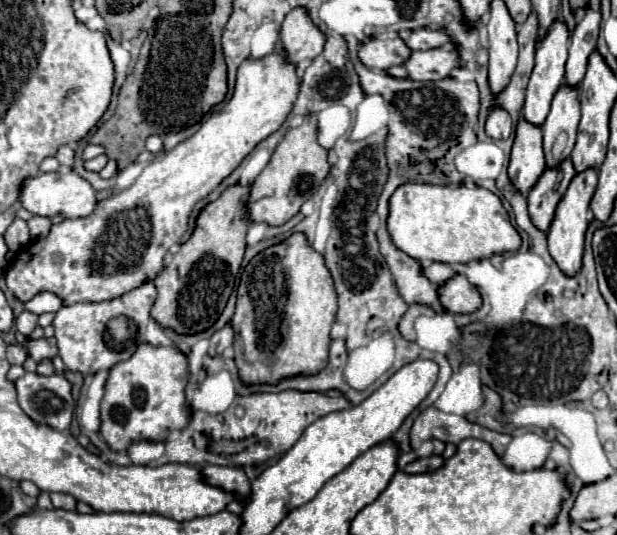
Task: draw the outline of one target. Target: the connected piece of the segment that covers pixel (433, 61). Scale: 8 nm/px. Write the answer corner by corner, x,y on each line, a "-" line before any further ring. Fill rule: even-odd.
442,45
438,49
428,49
428,51
414,51
402,67
408,71
410,81
436,81
448,77
448,73
458,67
458,53
456,47

